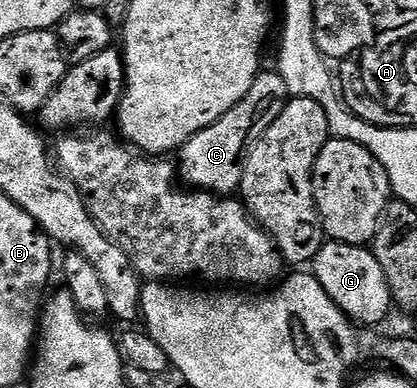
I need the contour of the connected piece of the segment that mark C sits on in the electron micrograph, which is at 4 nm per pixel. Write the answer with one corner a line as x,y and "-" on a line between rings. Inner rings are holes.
261,71
242,103
226,111
226,115
222,115
218,123
206,127
206,131
198,131
194,139
190,139
178,150
179,180
185,186
195,187
211,195
235,194
242,183
248,151
256,146
266,127
278,119
289,97
288,88
284,86
279,72

